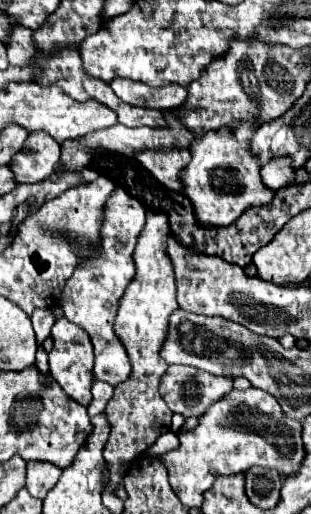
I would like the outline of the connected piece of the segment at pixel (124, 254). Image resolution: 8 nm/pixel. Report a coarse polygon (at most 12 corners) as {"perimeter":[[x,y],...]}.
{"perimeter":[[123,187],[107,201],[95,251],[59,301],[95,347],[95,379],[131,373],[113,315],[133,279],[145,207]]}

